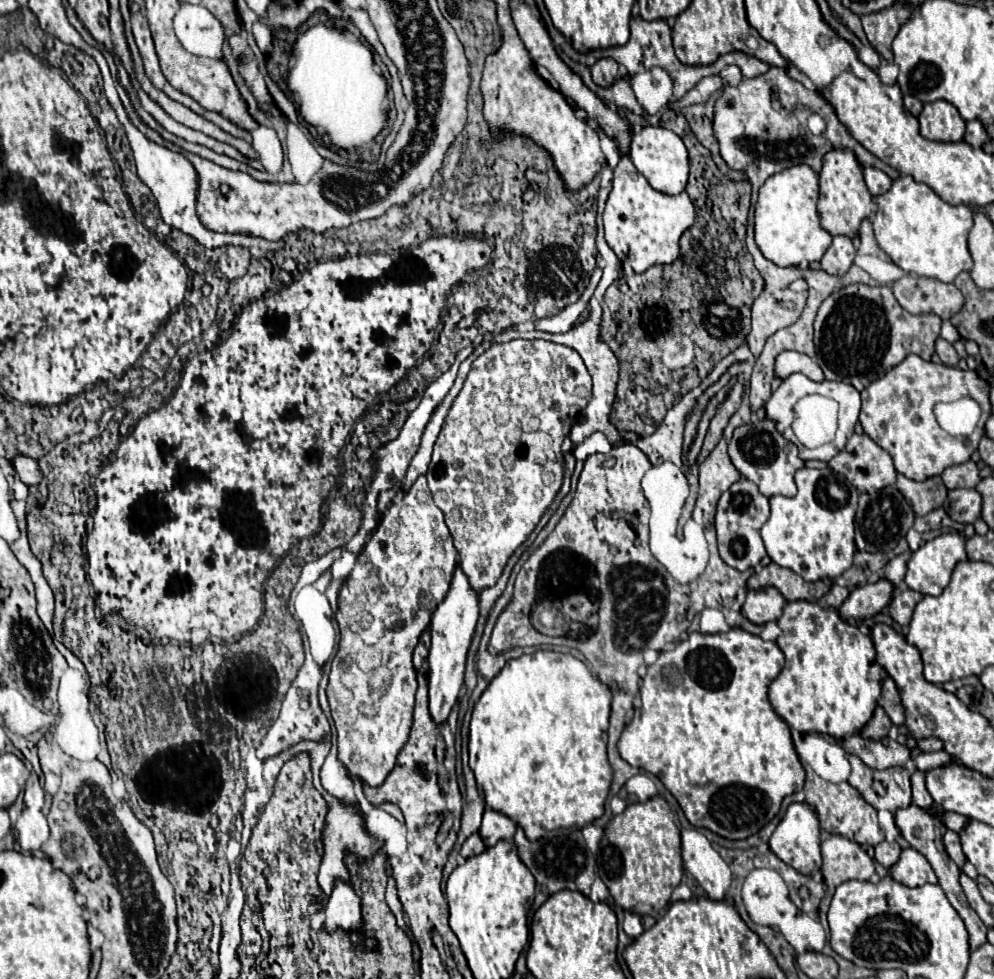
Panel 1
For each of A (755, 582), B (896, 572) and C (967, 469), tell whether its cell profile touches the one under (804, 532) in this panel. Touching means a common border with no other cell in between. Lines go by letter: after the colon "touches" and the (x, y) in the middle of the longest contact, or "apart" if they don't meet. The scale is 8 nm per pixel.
A: touches (798, 573)
B: apart
C: apart

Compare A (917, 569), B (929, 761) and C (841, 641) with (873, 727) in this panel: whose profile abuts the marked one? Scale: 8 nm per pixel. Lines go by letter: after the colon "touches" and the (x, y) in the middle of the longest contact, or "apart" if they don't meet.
A: apart
B: apart
C: touches (868, 719)

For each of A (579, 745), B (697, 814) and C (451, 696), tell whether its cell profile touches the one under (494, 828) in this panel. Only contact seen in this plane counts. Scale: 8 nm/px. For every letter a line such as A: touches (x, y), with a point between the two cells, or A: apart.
A: touches (503, 814)
B: apart
C: apart

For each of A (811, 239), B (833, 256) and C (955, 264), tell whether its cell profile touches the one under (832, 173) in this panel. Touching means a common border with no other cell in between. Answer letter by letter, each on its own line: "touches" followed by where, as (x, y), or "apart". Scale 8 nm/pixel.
A: touches (818, 211)
B: touches (844, 235)
C: touches (877, 207)

